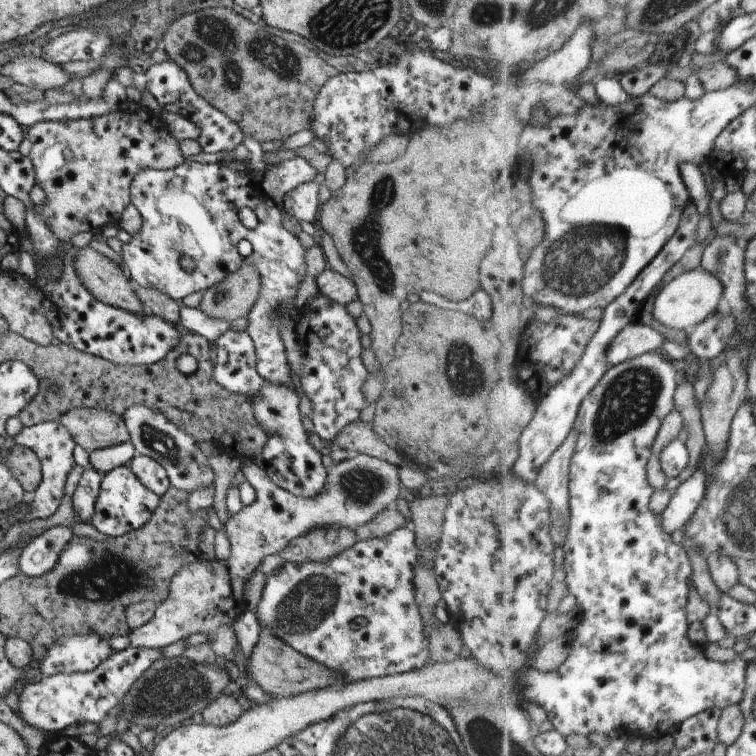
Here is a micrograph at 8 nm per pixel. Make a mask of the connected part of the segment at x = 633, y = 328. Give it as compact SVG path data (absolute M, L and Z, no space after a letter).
M635 320L626 326L612 346L608 348L610 366L616 366L627 360L641 357L643 354L661 350L665 342L670 342L658 331L658 328Z

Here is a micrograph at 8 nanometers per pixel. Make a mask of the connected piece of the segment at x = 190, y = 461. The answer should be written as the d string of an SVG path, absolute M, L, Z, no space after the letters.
M142 405L131 406L122 417L129 432L129 442L134 445L136 454L153 458L161 464L172 486L188 494L198 487L214 488L214 471L192 435L171 423L161 412Z

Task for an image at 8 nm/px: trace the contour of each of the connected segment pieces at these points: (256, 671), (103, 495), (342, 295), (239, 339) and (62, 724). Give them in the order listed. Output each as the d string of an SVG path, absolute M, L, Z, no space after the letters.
M267 628L261 630L259 641L247 658L246 672L247 675L244 677L246 680L255 681L264 692L272 697L300 695L306 691L350 682L342 680L339 673L296 652L291 646L276 638Z
M122 465L107 472L101 478L101 487L96 499L91 523L98 532L102 532L106 536L119 537L144 526L151 519L152 513L161 500L161 497L146 488L141 480L134 476L129 466Z
M325 268L315 279L318 294L327 296L333 303L346 307L359 298L354 282L333 269Z
M230 328L213 340L209 347L214 380L228 392L247 397L257 422L269 433L260 460L270 478L294 496L303 499L316 497L323 490L328 474L322 465L321 453L311 445L304 430L295 387L270 384L258 374L255 344L246 331L237 332Z
M128 647L114 653L89 673L58 673L28 681L19 695L17 715L24 724L50 735L61 734L68 726L85 722L98 724L114 711L143 672L162 657L162 649Z

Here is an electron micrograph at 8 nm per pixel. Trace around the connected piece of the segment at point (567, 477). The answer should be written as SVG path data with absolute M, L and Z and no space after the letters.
M578 430L568 436L568 440L556 450L552 458L540 471L537 484L553 502L553 540L564 544L571 525L571 466L578 448Z

